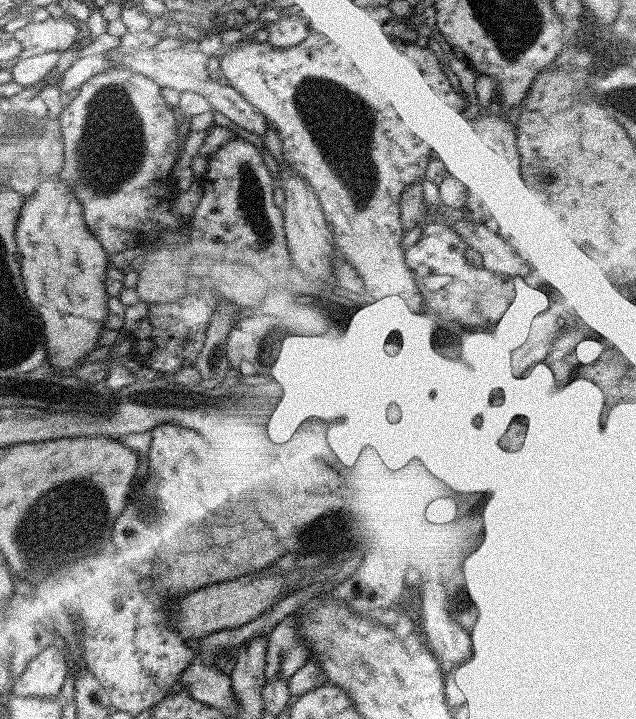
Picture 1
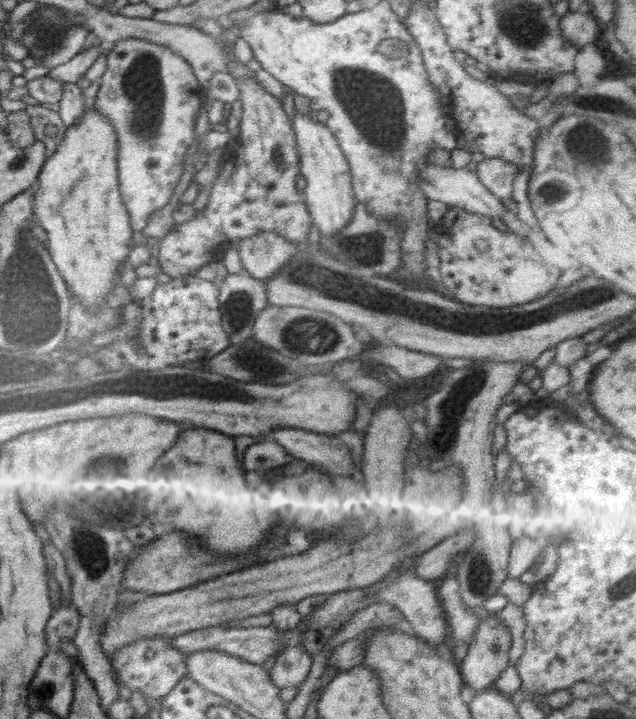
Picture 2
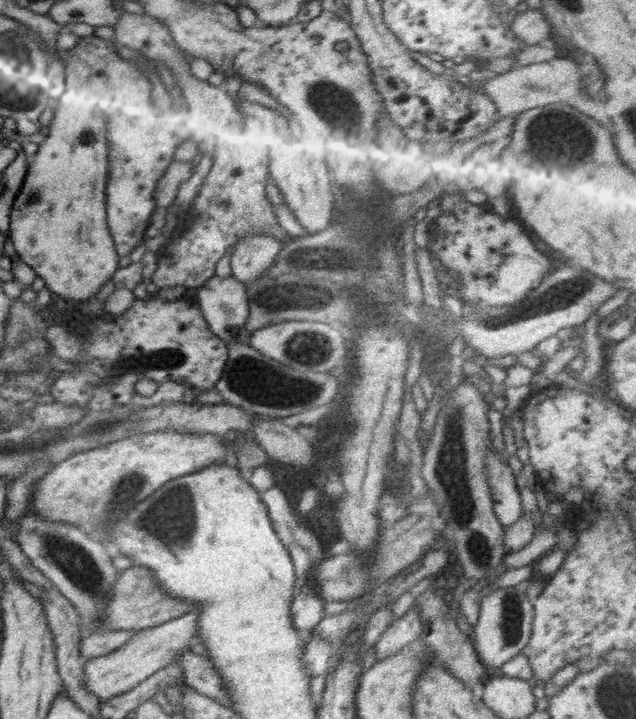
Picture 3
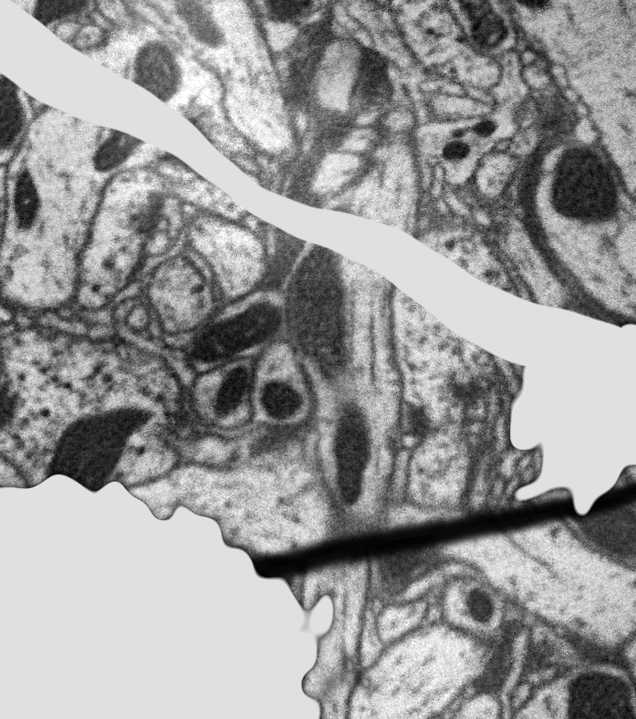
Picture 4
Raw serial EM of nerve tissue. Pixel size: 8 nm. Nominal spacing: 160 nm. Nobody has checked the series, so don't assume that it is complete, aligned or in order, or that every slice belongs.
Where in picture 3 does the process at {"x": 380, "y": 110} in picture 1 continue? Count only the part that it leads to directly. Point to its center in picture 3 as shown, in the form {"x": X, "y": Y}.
{"x": 332, "y": 94}

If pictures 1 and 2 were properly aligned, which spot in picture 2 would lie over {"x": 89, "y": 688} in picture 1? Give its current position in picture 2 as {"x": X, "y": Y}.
{"x": 106, "y": 683}

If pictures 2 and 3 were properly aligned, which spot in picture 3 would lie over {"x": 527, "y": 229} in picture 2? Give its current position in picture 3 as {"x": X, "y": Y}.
{"x": 515, "y": 220}

